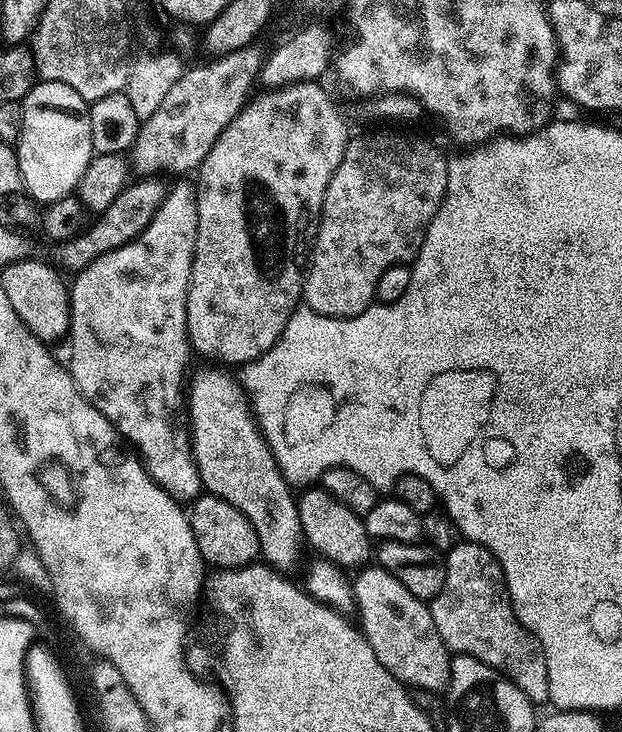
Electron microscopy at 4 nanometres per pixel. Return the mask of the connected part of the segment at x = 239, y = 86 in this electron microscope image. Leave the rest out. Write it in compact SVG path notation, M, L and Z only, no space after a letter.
M247 44L242 50L223 53L205 68L189 67L184 71L178 82L170 86L170 94L162 98L162 106L140 125L136 143L130 149L135 171L137 168L140 174L162 174L165 169L170 172L199 169L222 130L249 103L248 91L252 83L257 83L265 55L265 49Z

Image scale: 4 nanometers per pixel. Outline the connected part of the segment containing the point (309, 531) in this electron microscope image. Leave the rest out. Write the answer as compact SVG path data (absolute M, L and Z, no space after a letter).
M312 486L301 492L304 493L299 493L296 505L307 547L309 544L319 557L328 559L345 570L359 569L367 561L364 559L367 556L369 559L370 556L370 537L362 517L354 510L342 506L342 502L334 499L323 486Z

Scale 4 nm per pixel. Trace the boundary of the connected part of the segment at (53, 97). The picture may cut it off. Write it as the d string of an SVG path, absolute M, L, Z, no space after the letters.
M40 80L33 83L31 90L24 95L20 105L22 134L14 147L18 158L18 170L24 179L24 189L37 205L49 206L62 198L73 195L79 189L80 180L92 164L94 155L90 142L89 107L89 101L84 100L82 94L78 94L78 90L66 86L66 82Z

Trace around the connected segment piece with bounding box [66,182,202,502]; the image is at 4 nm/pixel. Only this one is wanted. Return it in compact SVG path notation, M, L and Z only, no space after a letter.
M195 183L176 184L173 188L171 185L167 189L162 206L154 214L150 226L146 226L146 230L142 230L142 234L138 238L134 238L129 244L118 250L110 250L110 254L102 254L102 258L95 260L89 268L83 268L80 272L75 273L73 280L76 281L70 284L72 357L66 360L66 364L78 386L78 390L115 426L121 437L135 449L144 465L144 469L152 477L152 481L166 494L170 494L174 499L181 502L191 502L202 492L200 475L196 469L196 462L192 458L192 441L184 409L186 400L182 395L182 385L186 380L184 367L188 364L188 356L190 357L188 323L186 322L186 298L188 297L188 283L190 282L190 270L192 269L197 234L198 198L196 197Z

